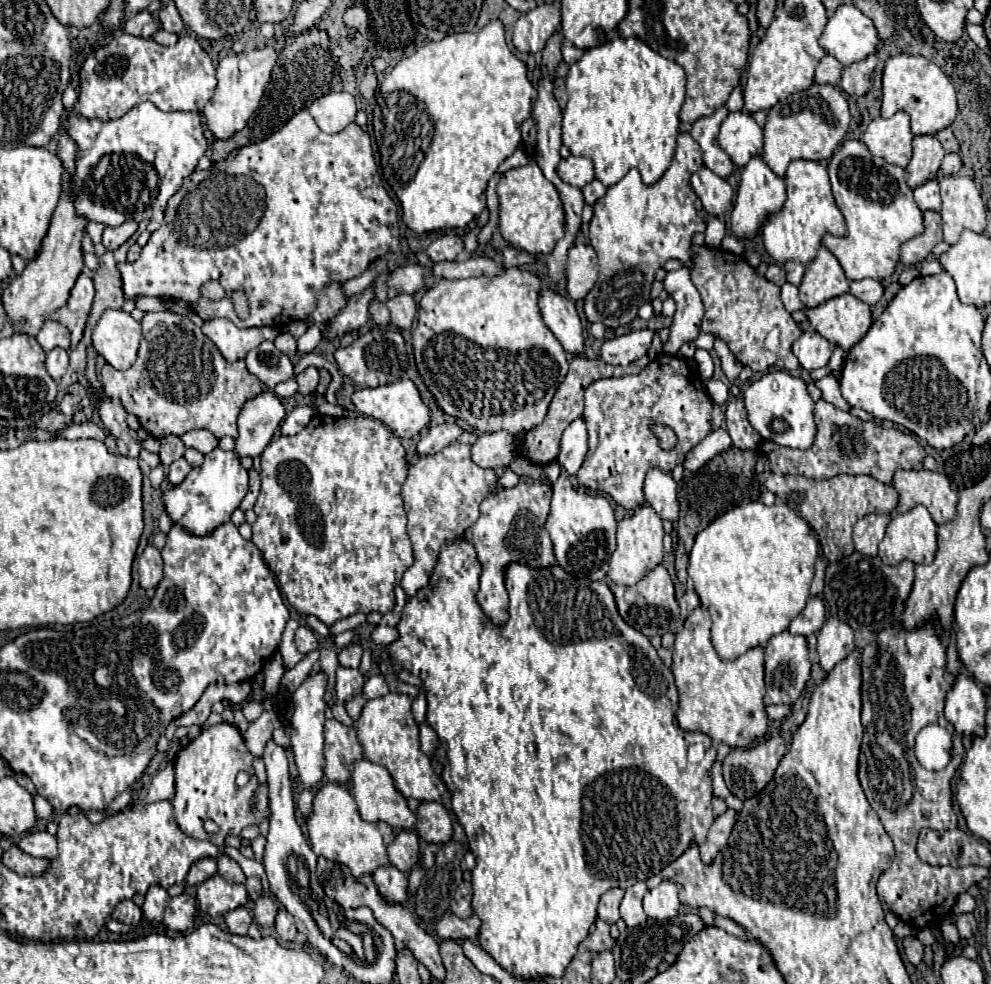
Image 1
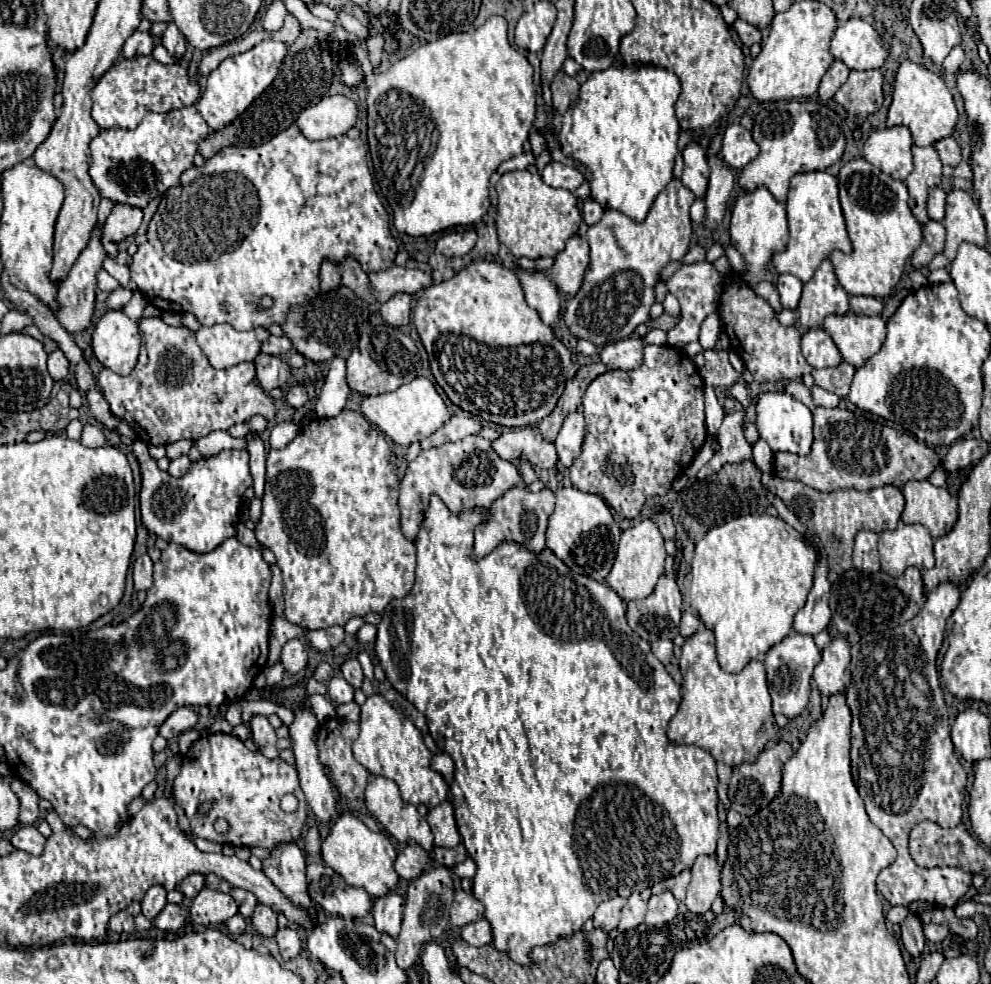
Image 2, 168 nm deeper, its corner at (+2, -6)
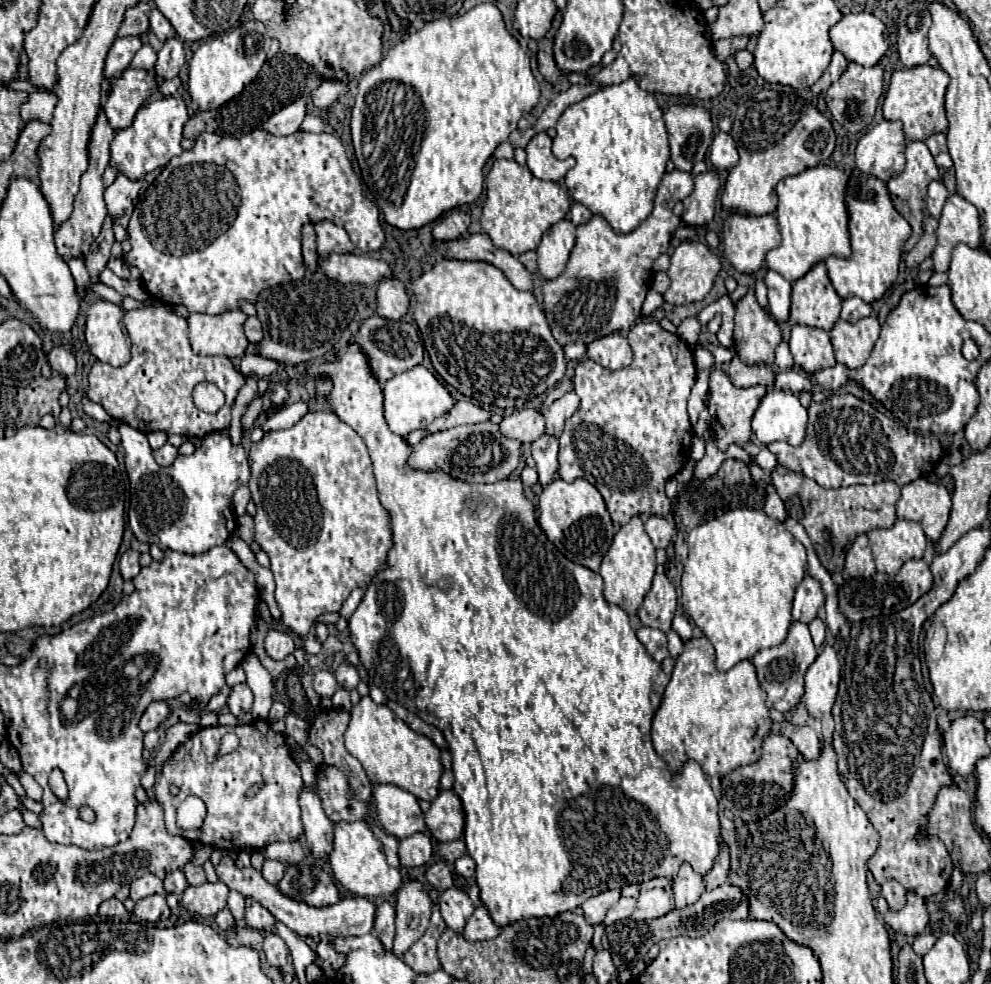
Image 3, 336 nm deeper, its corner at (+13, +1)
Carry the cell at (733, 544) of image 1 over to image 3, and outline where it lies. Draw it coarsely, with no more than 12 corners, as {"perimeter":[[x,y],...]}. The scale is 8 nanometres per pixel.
{"perimeter":[[764,510],[696,526],[682,606],[720,672],[786,640],[806,550]]}

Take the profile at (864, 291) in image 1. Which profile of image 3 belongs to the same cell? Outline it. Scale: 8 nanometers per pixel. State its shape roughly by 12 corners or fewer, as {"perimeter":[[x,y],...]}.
{"perimeter":[[846,298],[840,318],[858,322],[872,314],[872,306],[864,300]]}

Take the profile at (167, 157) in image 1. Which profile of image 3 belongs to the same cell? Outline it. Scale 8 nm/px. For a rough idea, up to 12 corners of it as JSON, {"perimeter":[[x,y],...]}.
{"perimeter":[[164,96],[116,132],[110,164],[132,180],[182,154],[188,112]]}

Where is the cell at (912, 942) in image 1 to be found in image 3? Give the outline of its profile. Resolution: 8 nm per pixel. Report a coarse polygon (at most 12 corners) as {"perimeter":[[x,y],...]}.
{"perimeter":[[896,880],[882,884],[882,896],[892,910],[906,902],[906,890]]}

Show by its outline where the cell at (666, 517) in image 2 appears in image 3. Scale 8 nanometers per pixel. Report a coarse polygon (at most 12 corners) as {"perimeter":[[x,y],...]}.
{"perimeter":[[662,516],[644,526],[656,548],[668,548],[674,528]]}

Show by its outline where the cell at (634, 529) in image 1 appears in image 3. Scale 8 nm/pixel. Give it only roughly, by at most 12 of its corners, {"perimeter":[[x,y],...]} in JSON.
{"perimeter":[[634,516],[602,560],[604,598],[638,614],[656,548]]}

